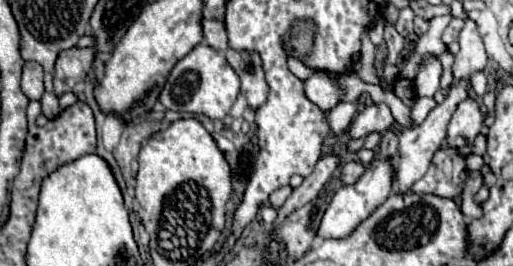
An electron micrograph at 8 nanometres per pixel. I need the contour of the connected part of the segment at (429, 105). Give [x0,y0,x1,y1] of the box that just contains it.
[410,98,436,126]

